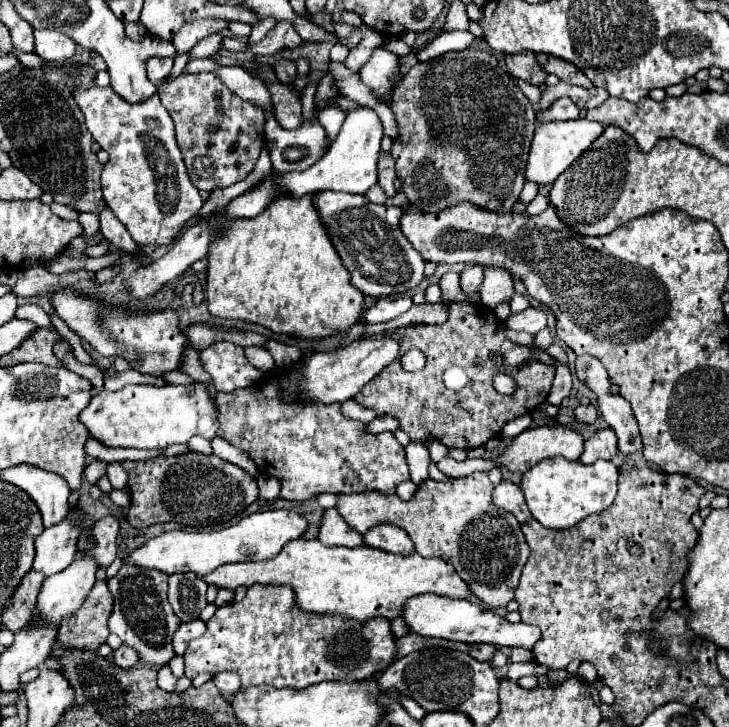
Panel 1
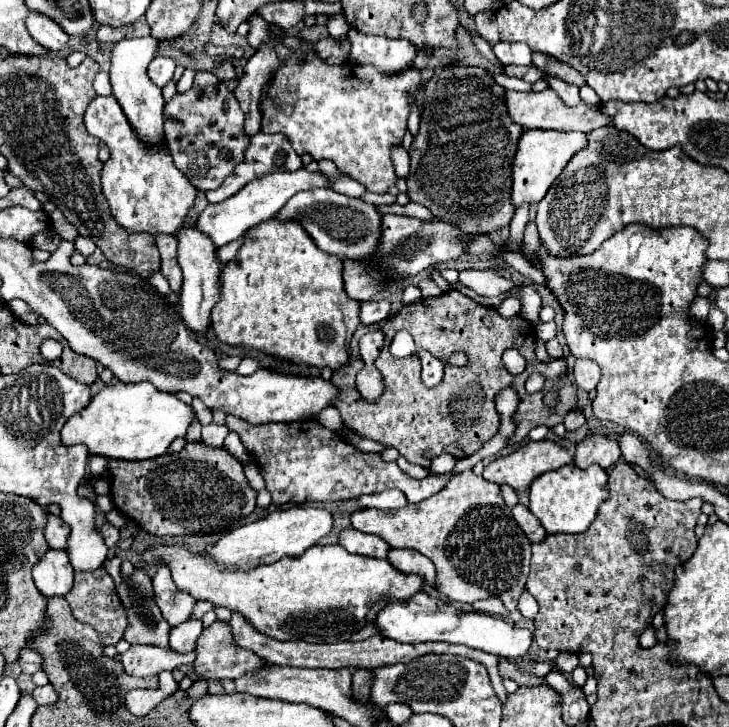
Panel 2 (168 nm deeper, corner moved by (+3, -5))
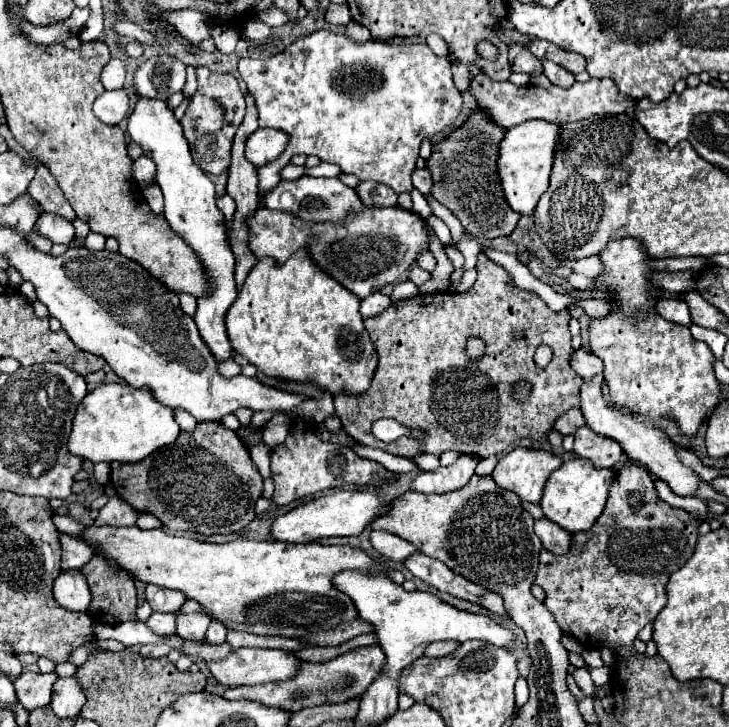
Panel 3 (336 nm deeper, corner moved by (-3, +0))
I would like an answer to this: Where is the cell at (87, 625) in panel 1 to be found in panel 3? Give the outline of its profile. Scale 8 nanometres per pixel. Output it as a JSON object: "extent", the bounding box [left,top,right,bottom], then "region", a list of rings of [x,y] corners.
{"extent":[80,555,136,625],"region":[[[94,555],[80,571],[84,573],[90,585],[92,603],[88,607],[88,615],[96,623],[120,625],[126,621],[136,621],[136,587],[134,579],[124,569],[120,569],[116,563],[112,565],[112,561],[104,561],[104,555]]]}

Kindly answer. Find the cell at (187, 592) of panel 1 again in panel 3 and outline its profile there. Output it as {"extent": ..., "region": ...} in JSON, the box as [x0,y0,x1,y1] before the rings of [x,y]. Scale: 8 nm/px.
{"extent":[146,585,186,613],"region":[[[148,585],[146,587],[146,601],[150,603],[150,607],[154,611],[160,611],[160,613],[178,613],[182,609],[182,605],[186,603],[186,595],[182,591]]]}

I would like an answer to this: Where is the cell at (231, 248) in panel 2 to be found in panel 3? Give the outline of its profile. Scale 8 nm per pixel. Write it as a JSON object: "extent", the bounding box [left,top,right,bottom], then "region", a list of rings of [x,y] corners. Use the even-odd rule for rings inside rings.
{"extent":[238,31,460,207],"region":[[[316,31],[310,37],[300,37],[288,45],[282,53],[266,59],[238,59],[238,73],[246,81],[248,91],[256,99],[260,111],[260,127],[282,129],[290,135],[288,153],[284,157],[258,169],[258,199],[264,207],[264,193],[270,193],[278,179],[276,173],[290,161],[294,153],[318,155],[326,163],[336,163],[344,173],[356,175],[360,181],[376,181],[392,187],[396,193],[412,189],[412,171],[416,167],[418,149],[424,137],[440,133],[444,127],[452,125],[460,113],[460,91],[454,87],[450,61],[436,57],[426,43],[388,43],[388,41],[366,41],[352,43],[344,35],[330,31]],[[356,71],[368,75],[368,83],[356,77]],[[350,73],[350,77],[360,83],[358,89],[344,89],[338,85],[338,75]]]}

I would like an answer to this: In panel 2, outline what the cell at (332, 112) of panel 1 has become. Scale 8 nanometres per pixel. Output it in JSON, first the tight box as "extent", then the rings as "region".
{"extent":[318,160,366,196],"region":[[[322,160],[318,162],[318,172],[324,174],[330,182],[330,188],[334,188],[336,192],[342,192],[346,196],[362,196],[366,192],[366,188],[362,188],[360,182],[354,182],[354,178],[350,178],[348,174],[342,174],[332,162]]]}

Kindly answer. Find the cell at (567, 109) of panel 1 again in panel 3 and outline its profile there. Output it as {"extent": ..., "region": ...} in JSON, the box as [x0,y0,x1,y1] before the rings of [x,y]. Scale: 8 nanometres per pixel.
{"extent":[542,61,576,89],"region":[[[542,61],[542,65],[544,65],[544,75],[550,79],[552,85],[568,89],[568,87],[572,87],[576,83],[574,75],[570,71],[566,71],[564,67],[560,67],[560,65],[552,63],[552,61]]]}

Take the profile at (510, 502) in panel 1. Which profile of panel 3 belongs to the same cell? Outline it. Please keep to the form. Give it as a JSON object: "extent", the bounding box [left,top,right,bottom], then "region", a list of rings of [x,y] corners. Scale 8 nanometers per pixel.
{"extent":[534,517,570,555],"region":[[[542,517],[534,521],[534,531],[540,537],[544,549],[556,553],[556,555],[564,555],[568,551],[570,545],[570,533],[560,529],[556,523],[552,523],[550,519]]]}

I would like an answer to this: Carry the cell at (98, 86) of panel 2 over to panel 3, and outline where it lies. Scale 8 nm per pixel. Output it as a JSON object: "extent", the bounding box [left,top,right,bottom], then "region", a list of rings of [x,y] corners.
{"extent":[102,59,126,89],"region":[[[110,59],[102,69],[102,85],[106,89],[120,89],[124,85],[126,67],[120,59]]]}

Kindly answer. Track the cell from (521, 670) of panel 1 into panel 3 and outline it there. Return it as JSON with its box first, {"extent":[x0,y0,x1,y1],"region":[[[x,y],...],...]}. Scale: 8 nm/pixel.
{"extent":[516,677,528,707],"region":[[[518,677],[518,681],[516,681],[516,705],[522,707],[526,701],[528,701],[528,685],[526,685],[526,679],[524,677]]]}

